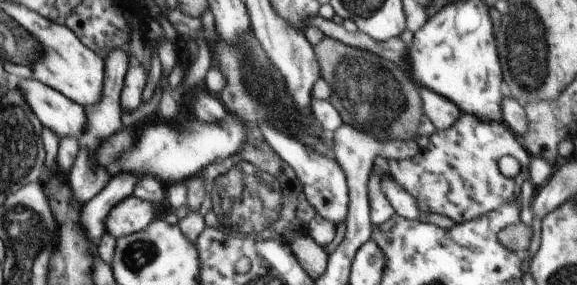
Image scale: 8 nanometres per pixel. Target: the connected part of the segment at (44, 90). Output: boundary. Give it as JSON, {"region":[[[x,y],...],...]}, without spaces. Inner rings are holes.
{"region":[[[20,79],[19,85],[36,117],[54,135],[78,139],[86,127],[86,112],[76,101],[36,79]]]}

